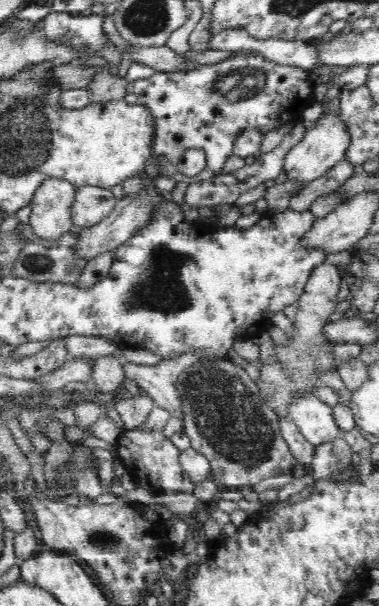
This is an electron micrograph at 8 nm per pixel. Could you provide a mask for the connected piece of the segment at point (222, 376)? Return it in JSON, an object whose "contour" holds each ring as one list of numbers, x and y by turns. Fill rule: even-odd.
{"contour":[[234,357,202,358,176,380,186,416,184,432,190,436,191,447,209,460,220,489,253,486,262,479,296,473,297,462,279,431,278,418,263,405,258,386,248,377,243,363]]}

